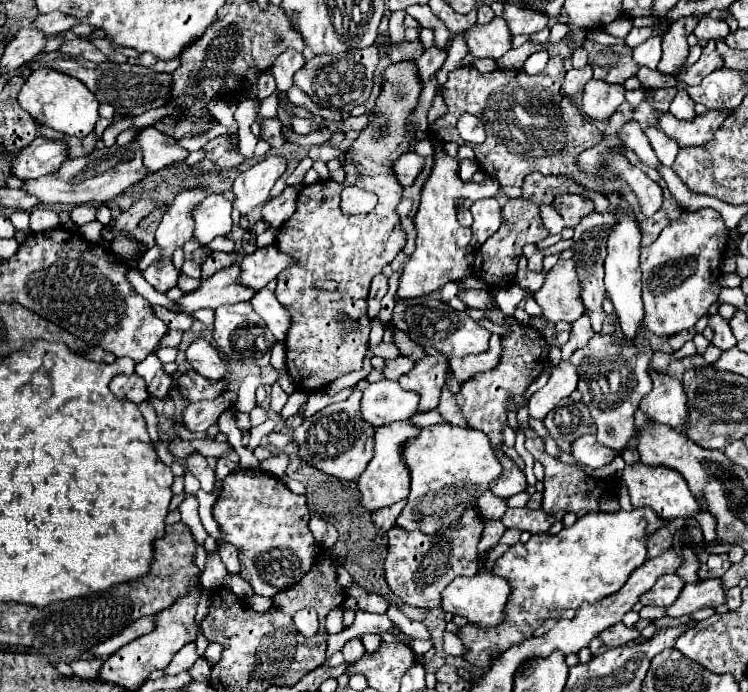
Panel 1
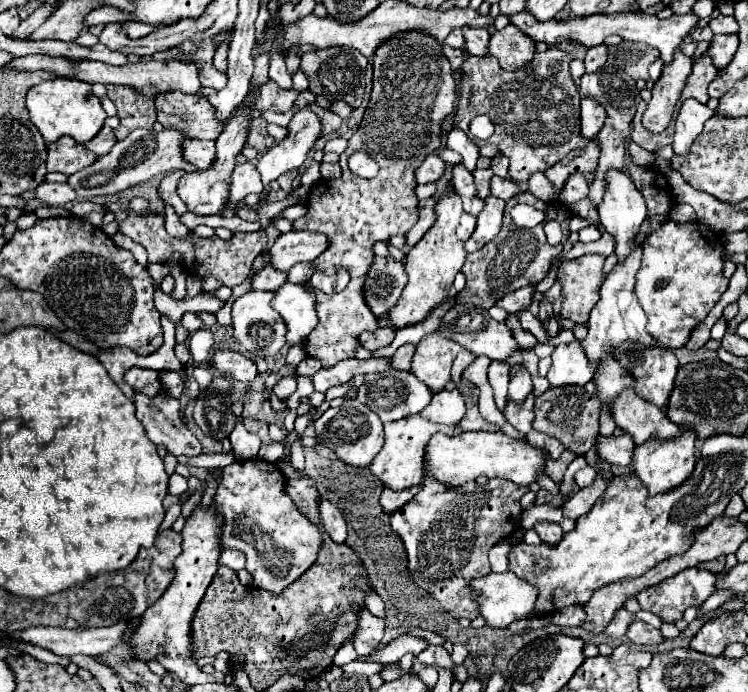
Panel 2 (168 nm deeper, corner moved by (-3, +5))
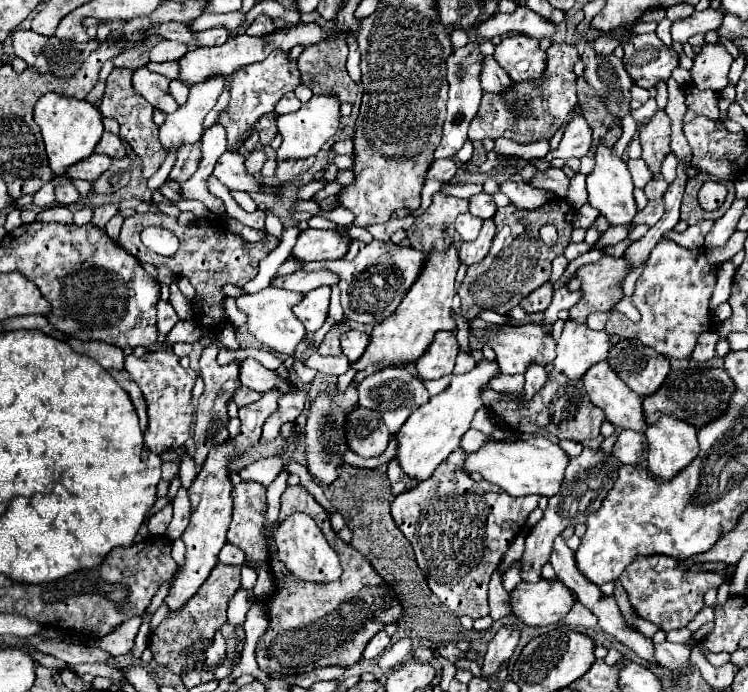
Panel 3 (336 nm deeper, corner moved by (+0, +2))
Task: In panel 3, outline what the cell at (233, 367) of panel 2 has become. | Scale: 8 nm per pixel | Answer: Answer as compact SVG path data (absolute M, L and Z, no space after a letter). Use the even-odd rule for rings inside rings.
M245 358L243 360L243 368L241 368L241 384L249 386L257 392L269 392L269 390L277 390L281 394L289 394L293 390L293 384L285 378L281 378L275 370L267 370L265 366L261 366L257 360L253 358Z

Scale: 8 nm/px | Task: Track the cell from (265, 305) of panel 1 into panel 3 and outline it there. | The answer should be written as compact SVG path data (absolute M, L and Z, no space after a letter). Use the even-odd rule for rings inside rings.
M321 286L315 288L315 292L305 294L303 302L295 306L295 316L305 324L307 334L313 334L325 324L329 312L329 296L331 296L331 288Z

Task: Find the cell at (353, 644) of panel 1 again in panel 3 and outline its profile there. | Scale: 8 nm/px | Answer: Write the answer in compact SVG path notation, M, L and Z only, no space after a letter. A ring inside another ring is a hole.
M383 630L383 632L377 632L377 634L369 640L369 644L367 644L365 652L363 652L363 658L377 658L377 656L381 656L383 650L385 650L389 644L391 644L391 638L387 636L387 632L385 632L385 630Z

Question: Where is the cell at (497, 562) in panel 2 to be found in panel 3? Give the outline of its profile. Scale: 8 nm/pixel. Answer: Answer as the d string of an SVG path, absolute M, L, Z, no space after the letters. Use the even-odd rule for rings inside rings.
M495 572L495 576L491 578L491 584L489 584L489 608L491 608L489 616L493 620L501 620L503 616L511 614L511 596L503 588L499 572Z

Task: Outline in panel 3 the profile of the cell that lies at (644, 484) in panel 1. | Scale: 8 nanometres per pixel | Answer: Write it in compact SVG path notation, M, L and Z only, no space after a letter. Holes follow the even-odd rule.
M661 416L645 434L649 440L647 468L657 480L673 478L697 456L697 430L675 416Z

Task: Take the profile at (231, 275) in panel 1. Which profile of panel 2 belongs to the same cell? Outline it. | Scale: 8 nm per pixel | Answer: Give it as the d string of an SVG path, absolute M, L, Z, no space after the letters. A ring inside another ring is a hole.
M266 265L262 271L258 271L252 277L252 289L258 289L258 291L274 291L284 281L286 281L286 273L278 273L278 271L274 271L274 269L270 269Z

